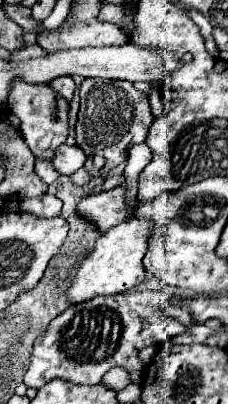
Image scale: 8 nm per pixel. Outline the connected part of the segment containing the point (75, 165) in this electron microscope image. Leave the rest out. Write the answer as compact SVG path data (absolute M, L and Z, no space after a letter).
M60 144L56 148L56 154L52 156L52 164L60 174L72 176L76 170L80 170L86 162L86 154L78 146L68 146Z

